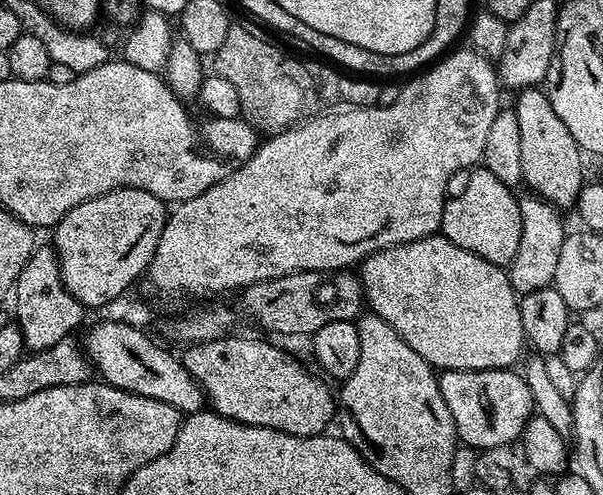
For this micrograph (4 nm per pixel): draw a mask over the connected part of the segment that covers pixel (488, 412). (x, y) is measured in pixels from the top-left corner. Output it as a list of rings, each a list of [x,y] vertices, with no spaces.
[[[512,369],[440,371],[438,378],[442,401],[446,401],[450,417],[454,417],[456,437],[463,446],[507,447],[523,436],[524,426],[534,414],[532,394],[523,374]]]

